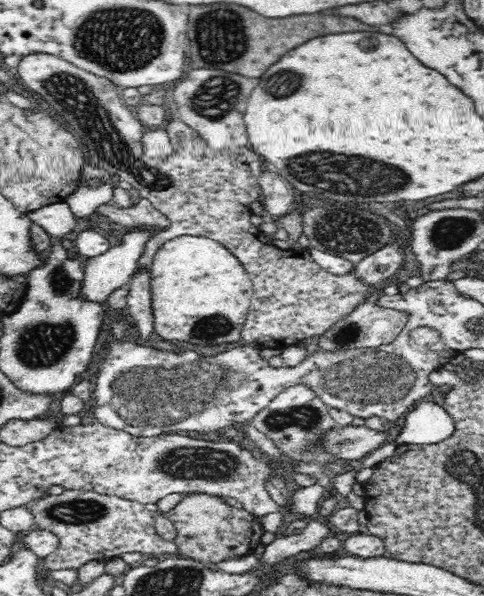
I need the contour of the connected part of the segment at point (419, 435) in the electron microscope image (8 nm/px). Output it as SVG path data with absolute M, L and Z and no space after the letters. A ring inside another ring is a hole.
M422 397L422 400L416 402L406 415L406 422L404 422L404 426L402 426L402 430L400 430L395 442L412 445L436 444L452 435L455 430L454 425L453 419L440 404L439 398Z

